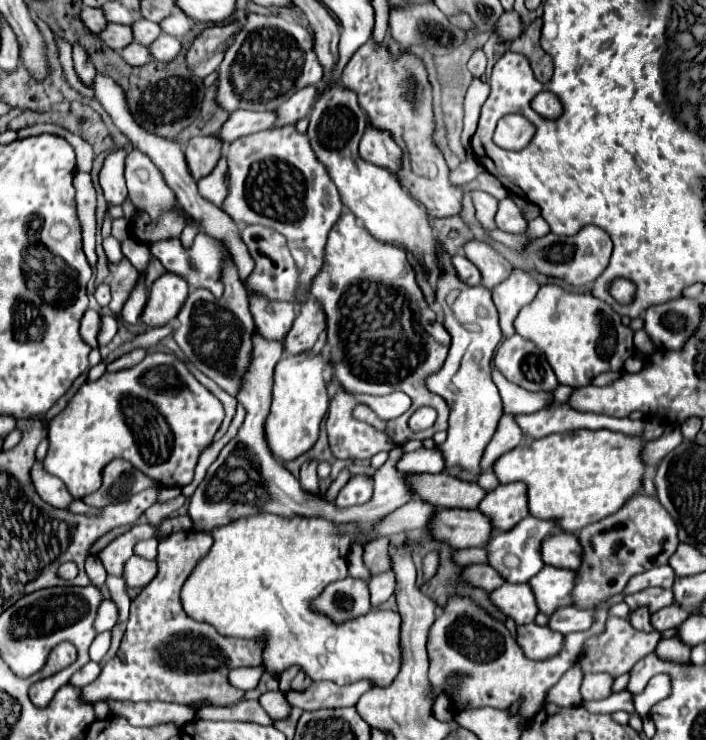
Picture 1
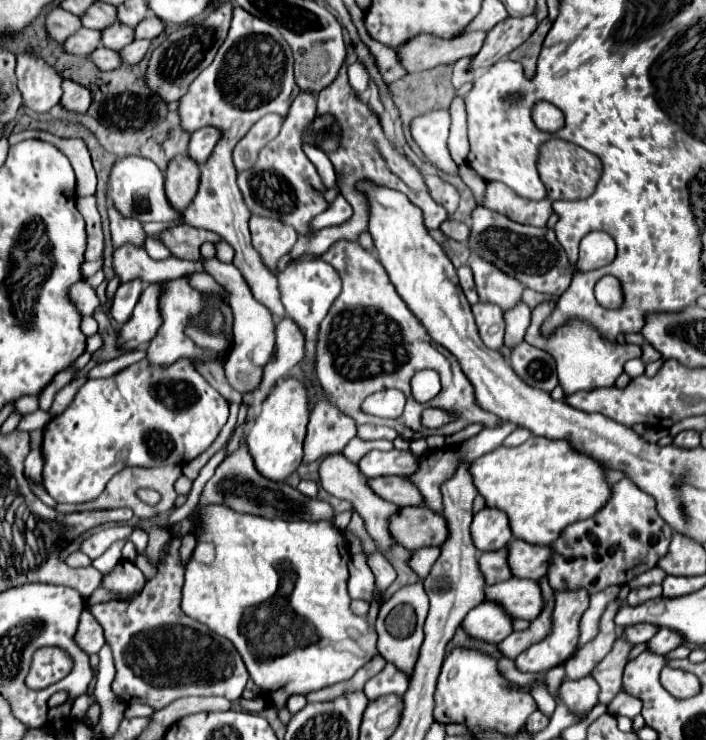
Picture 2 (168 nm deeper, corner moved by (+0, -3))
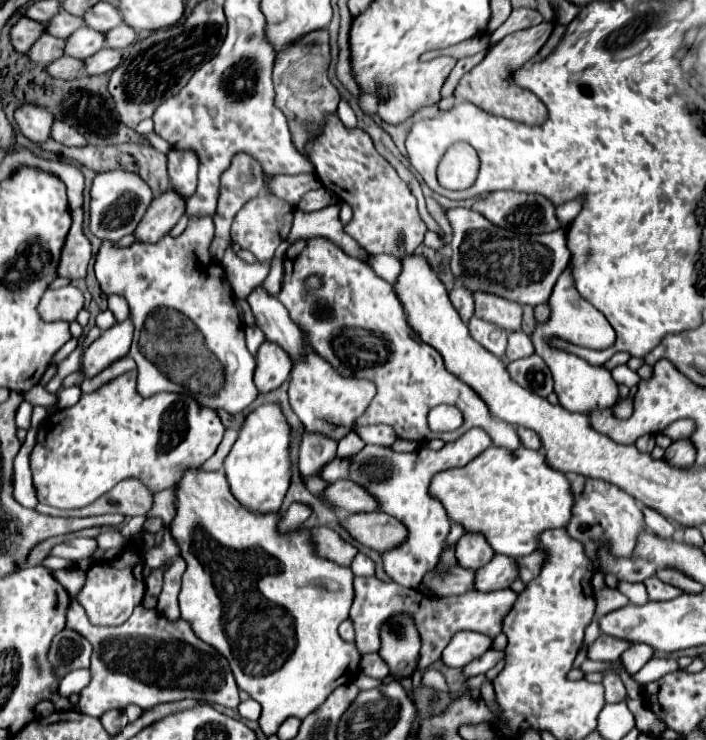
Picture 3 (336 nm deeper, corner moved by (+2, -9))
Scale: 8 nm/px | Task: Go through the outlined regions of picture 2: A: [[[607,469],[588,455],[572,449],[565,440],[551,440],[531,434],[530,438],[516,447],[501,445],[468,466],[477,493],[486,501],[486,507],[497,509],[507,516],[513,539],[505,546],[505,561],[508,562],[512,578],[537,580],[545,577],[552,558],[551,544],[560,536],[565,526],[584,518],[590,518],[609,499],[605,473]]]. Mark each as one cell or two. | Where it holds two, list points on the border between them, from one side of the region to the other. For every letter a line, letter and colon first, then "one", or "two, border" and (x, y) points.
A: two, border (513, 538), (521, 539), (531, 544), (550, 546)

